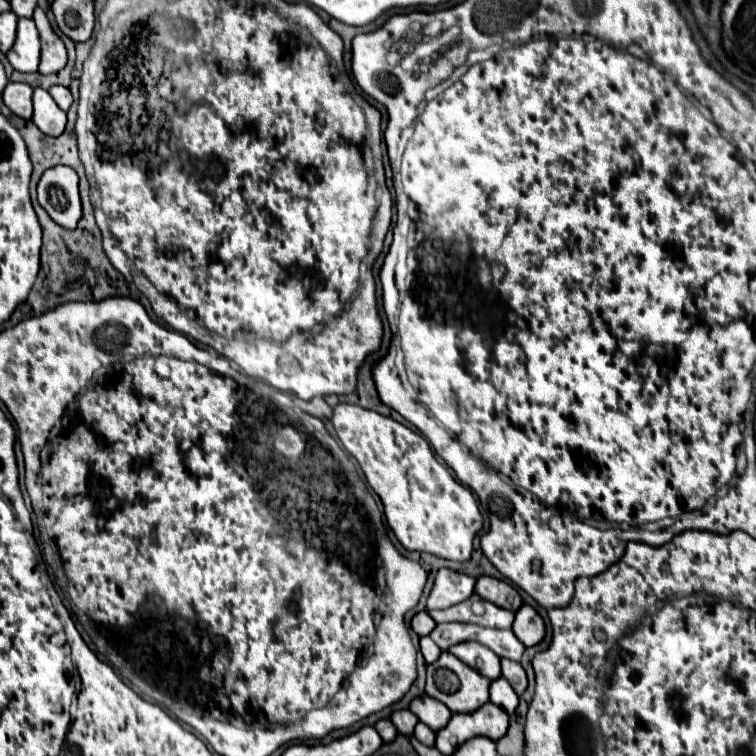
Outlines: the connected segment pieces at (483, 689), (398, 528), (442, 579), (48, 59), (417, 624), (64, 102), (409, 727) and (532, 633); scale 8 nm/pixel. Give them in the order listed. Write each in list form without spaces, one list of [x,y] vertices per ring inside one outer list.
[[[447,650],[441,652],[437,664],[439,668],[449,668],[451,672],[455,672],[461,682],[455,694],[437,694],[437,690],[431,692],[431,696],[443,702],[451,712],[475,712],[485,702],[489,702],[489,684],[491,684],[489,678],[469,668],[465,662],[461,662]]]
[[[337,404],[333,410],[333,426],[337,430],[339,440],[343,442],[345,450],[355,456],[359,466],[363,468],[369,486],[379,494],[383,508],[385,508],[385,518],[395,532],[397,540],[407,548],[407,550],[419,550],[427,552],[445,560],[455,560],[455,562],[465,562],[471,556],[473,548],[473,538],[483,526],[481,512],[475,504],[473,494],[457,482],[451,472],[435,458],[431,446],[427,440],[419,434],[415,434],[411,428],[381,416],[373,410],[365,410],[361,406],[353,404]]]
[[[441,568],[437,572],[435,586],[427,600],[427,610],[449,608],[467,600],[473,594],[473,586],[475,586],[475,578],[449,568]]]
[[[39,6],[35,8],[33,20],[35,20],[35,26],[37,26],[39,36],[41,36],[41,64],[39,64],[39,72],[41,74],[59,72],[67,64],[65,44],[55,34],[55,30],[51,28],[51,24],[49,24],[47,14],[43,12],[43,8],[39,8]]]
[[[419,612],[419,614],[415,614],[413,620],[411,620],[411,628],[413,628],[419,636],[427,636],[427,634],[435,628],[435,622],[433,622],[433,618],[431,618],[427,612]]]
[[[55,86],[55,88],[49,88],[49,94],[53,96],[53,100],[59,104],[59,108],[63,110],[69,110],[69,106],[73,104],[73,96],[69,92],[67,86]]]
[[[395,710],[391,714],[391,722],[395,724],[395,728],[405,734],[405,736],[413,736],[413,730],[415,730],[415,724],[419,722],[417,716],[411,712],[411,710]]]
[[[523,604],[519,608],[519,612],[515,614],[515,622],[513,622],[513,634],[525,644],[525,646],[535,646],[543,640],[545,636],[545,624],[543,618],[535,612],[533,606]]]

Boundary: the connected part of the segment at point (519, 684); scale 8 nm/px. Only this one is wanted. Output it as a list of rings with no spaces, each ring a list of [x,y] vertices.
[[[501,660],[501,670],[503,670],[503,676],[509,680],[509,684],[513,686],[513,690],[517,694],[523,694],[527,688],[527,676],[523,666],[513,660]]]

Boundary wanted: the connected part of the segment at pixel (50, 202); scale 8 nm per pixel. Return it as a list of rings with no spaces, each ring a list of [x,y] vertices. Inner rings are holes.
[[[49,168],[37,184],[37,200],[45,212],[63,228],[75,228],[83,216],[77,172],[73,168]]]

